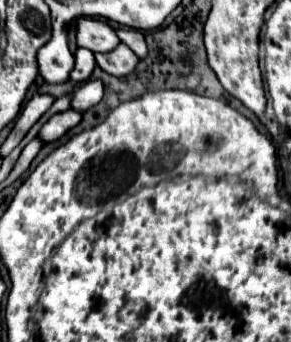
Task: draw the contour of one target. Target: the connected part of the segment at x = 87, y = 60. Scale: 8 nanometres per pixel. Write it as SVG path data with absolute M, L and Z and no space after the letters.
M77 48L77 52L75 52L75 68L71 72L71 82L81 84L81 82L89 80L93 68L95 68L93 52L87 50L87 48Z

